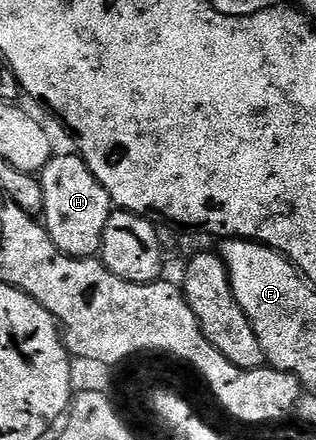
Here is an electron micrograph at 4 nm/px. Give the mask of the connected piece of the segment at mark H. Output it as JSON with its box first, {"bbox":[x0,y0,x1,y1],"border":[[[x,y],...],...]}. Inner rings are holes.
{"bbox":[40,153,112,258],"border":[[[55,153],[40,172],[44,208],[40,218],[48,236],[60,252],[73,258],[94,258],[101,251],[104,228],[112,213],[112,199],[104,184],[88,168],[88,164],[77,153]]]}

